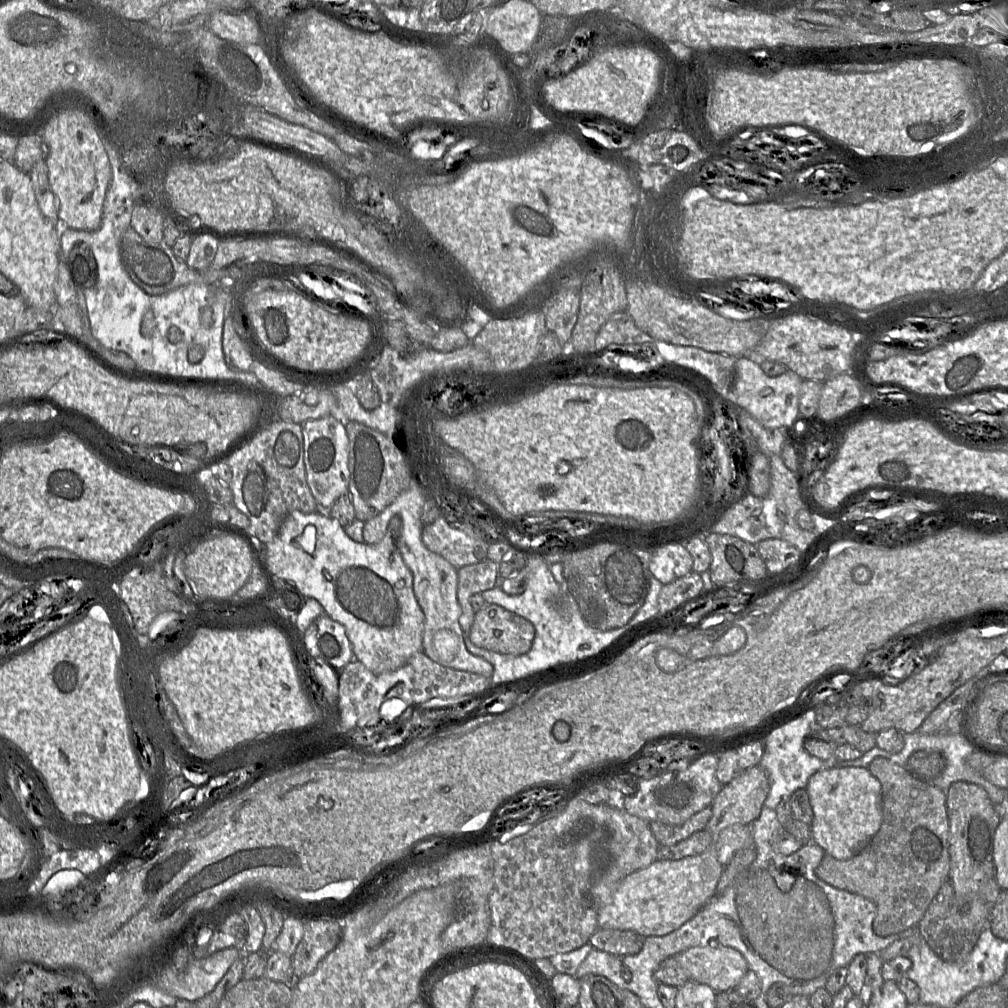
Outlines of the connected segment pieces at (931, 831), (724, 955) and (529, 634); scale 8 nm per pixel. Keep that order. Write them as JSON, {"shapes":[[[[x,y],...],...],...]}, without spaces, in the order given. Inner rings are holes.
{"shapes":[[[[885,758],[874,759],[867,769],[882,788],[880,829],[851,859],[837,860],[826,854],[816,874],[833,887],[871,900],[876,906],[872,928],[877,935],[899,935],[918,925],[941,885],[948,880],[946,793]]],[[[721,944],[692,947],[673,957],[689,981],[708,985],[717,993],[735,989],[749,970],[738,950]]],[[[486,604],[475,613],[469,638],[479,648],[518,656],[531,649],[535,628],[530,621],[513,612],[495,604]]]]}

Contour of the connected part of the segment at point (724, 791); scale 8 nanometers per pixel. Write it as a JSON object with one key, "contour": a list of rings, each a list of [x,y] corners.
{"contour":[[[760,765],[743,770],[739,776],[724,785],[715,797],[711,805],[712,816],[705,829],[716,836],[723,829],[734,824],[750,825],[760,816],[769,791],[768,775]]]}

